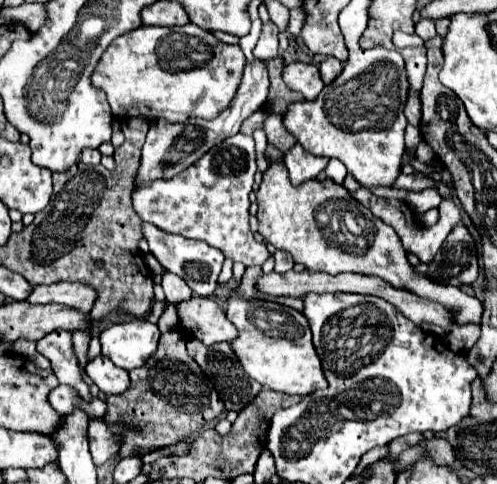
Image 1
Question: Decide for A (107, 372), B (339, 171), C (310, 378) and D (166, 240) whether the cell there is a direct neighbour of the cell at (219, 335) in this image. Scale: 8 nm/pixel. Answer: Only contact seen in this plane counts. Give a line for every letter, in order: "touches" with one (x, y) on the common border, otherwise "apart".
A: apart
B: apart
C: touches (232, 323)
D: touches (201, 296)

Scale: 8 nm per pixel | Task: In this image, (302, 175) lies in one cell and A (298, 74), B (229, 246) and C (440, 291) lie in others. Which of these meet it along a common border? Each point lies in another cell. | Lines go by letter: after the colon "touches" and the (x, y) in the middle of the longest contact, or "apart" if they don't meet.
A: apart
B: apart
C: touches (289, 177)

